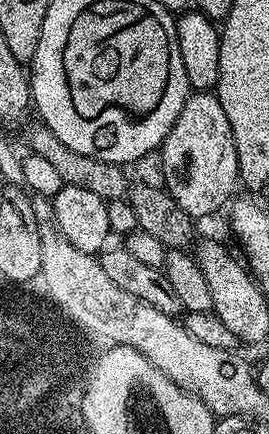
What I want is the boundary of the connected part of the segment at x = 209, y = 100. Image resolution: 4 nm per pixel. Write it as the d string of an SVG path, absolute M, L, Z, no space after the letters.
M197 91L185 100L183 111L179 111L179 119L175 119L160 152L165 172L164 188L189 217L200 219L225 204L226 208L234 196L232 193L239 189L231 123L227 123L227 111L223 111L212 92Z

